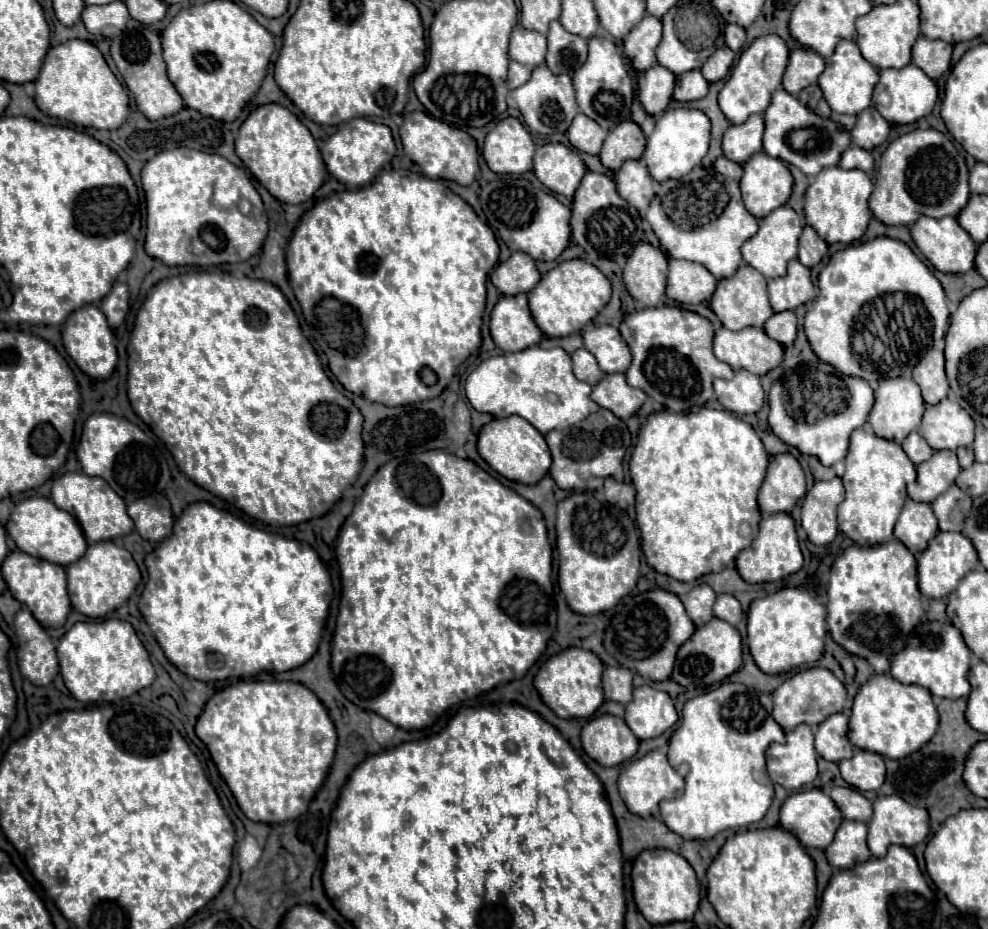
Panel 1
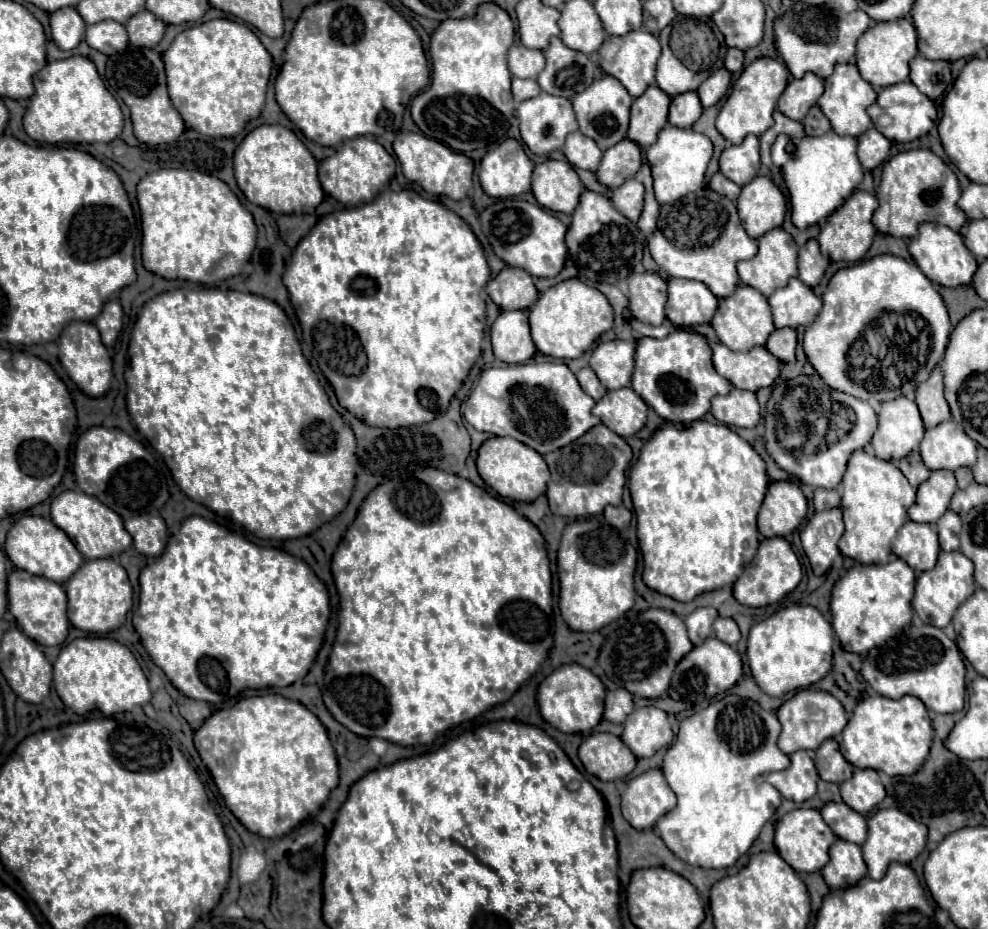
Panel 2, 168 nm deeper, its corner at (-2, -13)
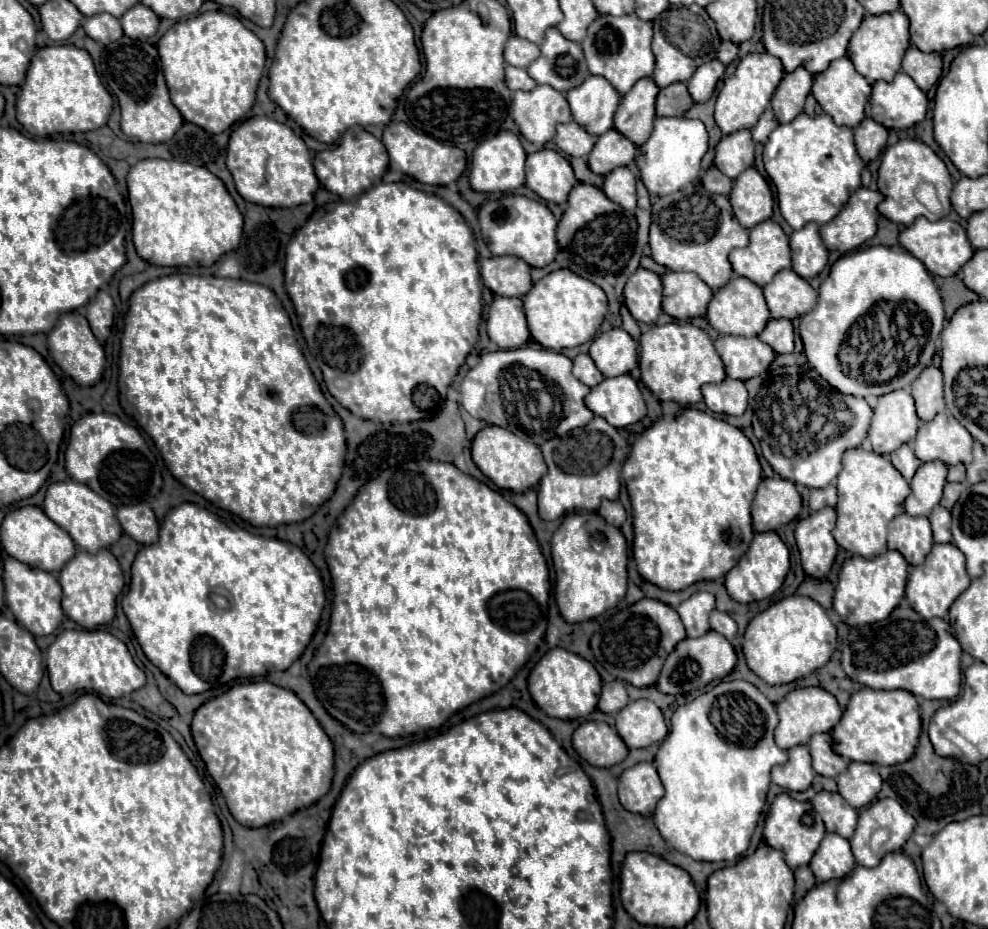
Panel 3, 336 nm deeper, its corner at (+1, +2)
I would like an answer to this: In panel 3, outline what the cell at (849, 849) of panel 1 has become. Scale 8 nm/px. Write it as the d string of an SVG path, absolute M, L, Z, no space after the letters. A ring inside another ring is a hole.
M831 832L821 840L821 846L817 848L809 866L817 882L827 882L833 878L843 878L855 868L855 864L857 862L851 852L849 840Z

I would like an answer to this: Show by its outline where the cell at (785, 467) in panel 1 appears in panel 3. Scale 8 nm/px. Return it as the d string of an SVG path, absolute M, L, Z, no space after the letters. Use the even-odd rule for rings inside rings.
M781 476L765 478L753 500L753 528L755 532L777 530L791 522L801 512L801 494L791 480Z

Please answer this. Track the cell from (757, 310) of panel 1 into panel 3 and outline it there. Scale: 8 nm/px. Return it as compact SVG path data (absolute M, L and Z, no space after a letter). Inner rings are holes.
M733 276L729 284L725 284L713 294L707 310L707 320L719 334L733 334L733 336L761 334L761 330L769 322L769 308L765 308L763 290L751 280L745 280L743 276Z

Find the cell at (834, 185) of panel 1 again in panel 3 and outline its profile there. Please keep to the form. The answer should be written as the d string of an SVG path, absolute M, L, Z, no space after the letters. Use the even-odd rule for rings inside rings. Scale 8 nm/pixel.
M857 188L845 208L821 226L821 238L829 250L849 252L867 242L877 232L877 204L883 196L869 188Z

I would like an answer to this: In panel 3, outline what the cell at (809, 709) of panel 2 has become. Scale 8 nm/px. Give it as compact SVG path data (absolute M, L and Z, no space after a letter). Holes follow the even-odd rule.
M821 686L795 688L775 706L779 714L779 726L775 728L775 742L783 750L789 750L797 744L807 744L809 738L817 732L831 732L841 720L841 708L837 704L837 698L831 692L823 690Z

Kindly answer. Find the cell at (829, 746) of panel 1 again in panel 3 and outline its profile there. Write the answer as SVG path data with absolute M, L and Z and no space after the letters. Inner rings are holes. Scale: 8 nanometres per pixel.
M829 732L811 736L811 740L809 740L807 746L811 750L813 770L817 774L835 778L837 774L845 772L847 760L843 756L837 756L837 752L833 752L833 740L831 740L831 734Z

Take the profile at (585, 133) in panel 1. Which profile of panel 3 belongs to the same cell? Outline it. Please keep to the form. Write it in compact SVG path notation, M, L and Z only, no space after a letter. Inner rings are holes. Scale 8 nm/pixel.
M575 120L567 122L567 124L559 124L557 126L557 136L555 136L555 144L569 156L581 156L585 158L595 144L595 138L585 132L585 128L581 128Z

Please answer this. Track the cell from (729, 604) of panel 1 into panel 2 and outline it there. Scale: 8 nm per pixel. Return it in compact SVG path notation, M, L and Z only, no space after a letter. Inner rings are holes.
M718 617L718 619L716 619L716 623L714 623L714 635L716 635L720 641L732 645L732 647L740 641L740 629L738 629L736 621L730 619L730 617L726 617L726 619L724 619L724 617Z

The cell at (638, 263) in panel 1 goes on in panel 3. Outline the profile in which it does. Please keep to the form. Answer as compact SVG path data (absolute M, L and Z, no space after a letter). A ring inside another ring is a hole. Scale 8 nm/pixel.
M637 268L625 284L625 304L635 320L655 324L661 314L661 278L647 270Z

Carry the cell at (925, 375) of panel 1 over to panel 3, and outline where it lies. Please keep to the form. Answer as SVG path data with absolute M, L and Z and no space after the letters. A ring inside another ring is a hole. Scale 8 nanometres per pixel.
M931 364L913 382L913 398L915 398L917 414L921 420L933 420L935 414L945 410L943 376L941 376L941 370L937 366Z

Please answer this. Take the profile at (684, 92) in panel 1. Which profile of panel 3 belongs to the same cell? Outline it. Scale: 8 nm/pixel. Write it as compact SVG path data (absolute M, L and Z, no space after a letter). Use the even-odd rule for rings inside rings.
M683 82L661 88L657 96L657 116L683 116L691 106L693 98Z

